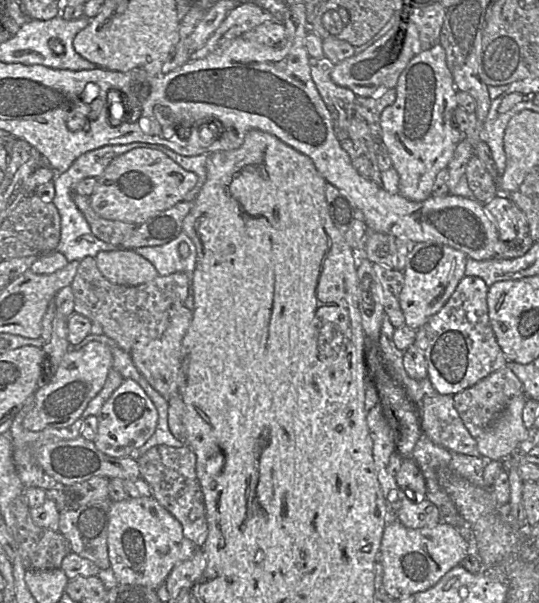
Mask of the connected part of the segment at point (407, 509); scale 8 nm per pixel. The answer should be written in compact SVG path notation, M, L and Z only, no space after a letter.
M399 487L400 506L397 519L407 528L433 527L440 521L438 508L428 499L420 503L410 500Z

